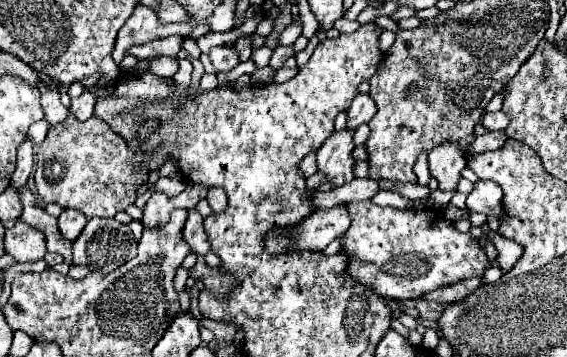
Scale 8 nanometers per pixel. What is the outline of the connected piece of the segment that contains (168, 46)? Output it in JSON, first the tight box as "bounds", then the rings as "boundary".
{"bounds":[127,35,183,60],"boundary":[[[172,35],[170,37],[152,41],[144,45],[131,47],[127,51],[127,55],[132,55],[138,60],[154,57],[154,56],[171,56],[176,57],[181,49],[183,38],[179,35]]]}

